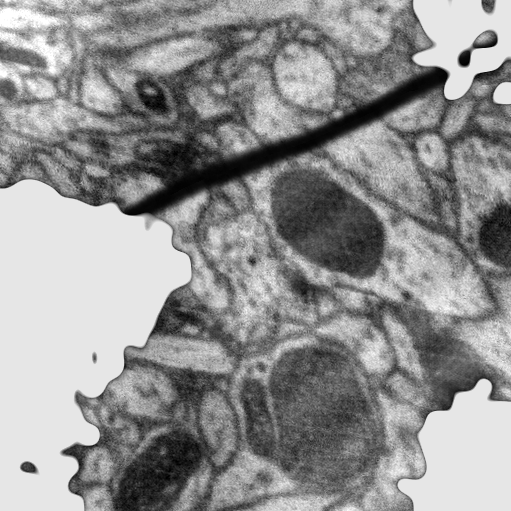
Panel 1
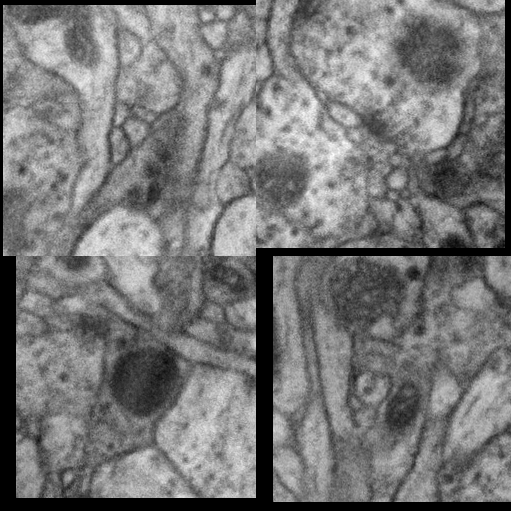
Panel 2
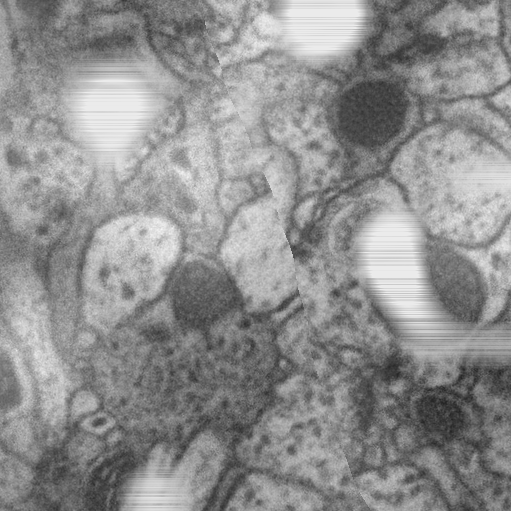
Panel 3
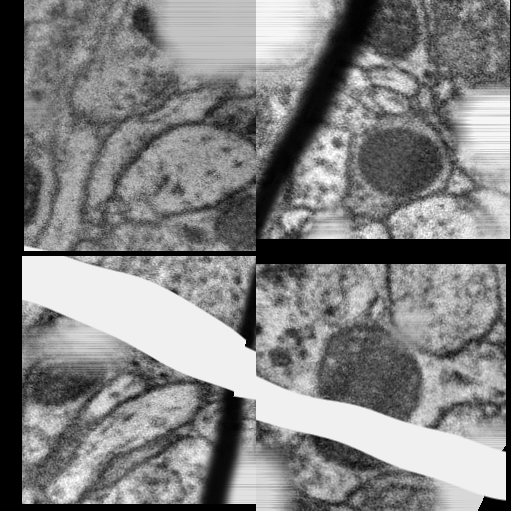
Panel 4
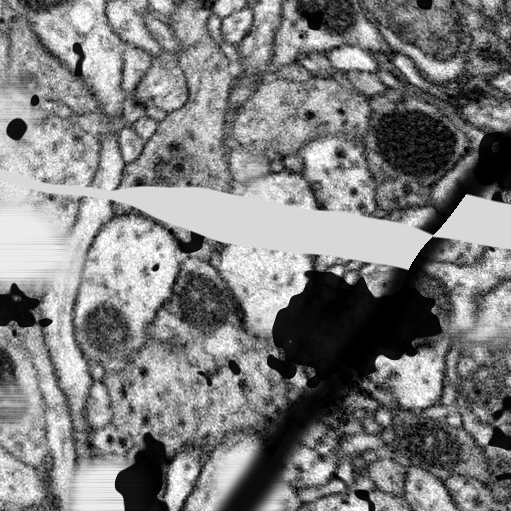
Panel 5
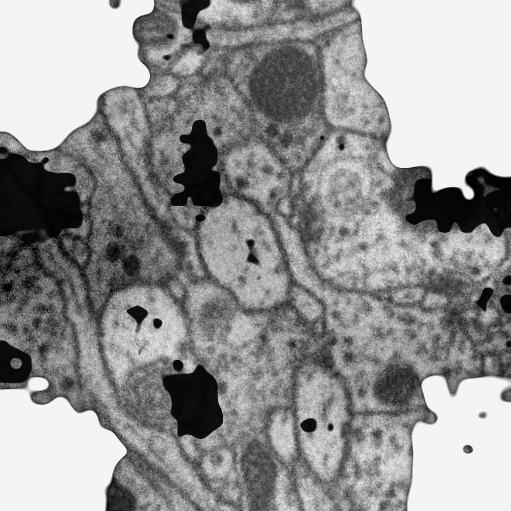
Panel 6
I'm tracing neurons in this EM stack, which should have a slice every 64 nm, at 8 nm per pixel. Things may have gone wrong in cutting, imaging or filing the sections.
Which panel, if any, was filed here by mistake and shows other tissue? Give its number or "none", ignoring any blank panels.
1

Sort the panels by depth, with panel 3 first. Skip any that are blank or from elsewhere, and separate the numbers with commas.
3, 4, 5, 6, 2

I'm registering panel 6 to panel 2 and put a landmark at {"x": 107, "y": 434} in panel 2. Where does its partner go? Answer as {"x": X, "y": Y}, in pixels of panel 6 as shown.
{"x": 289, "y": 149}

